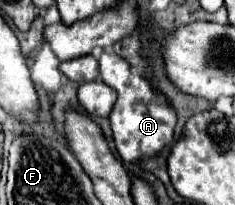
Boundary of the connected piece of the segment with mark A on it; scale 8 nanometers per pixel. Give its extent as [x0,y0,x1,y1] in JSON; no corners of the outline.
[100,54,176,162]

